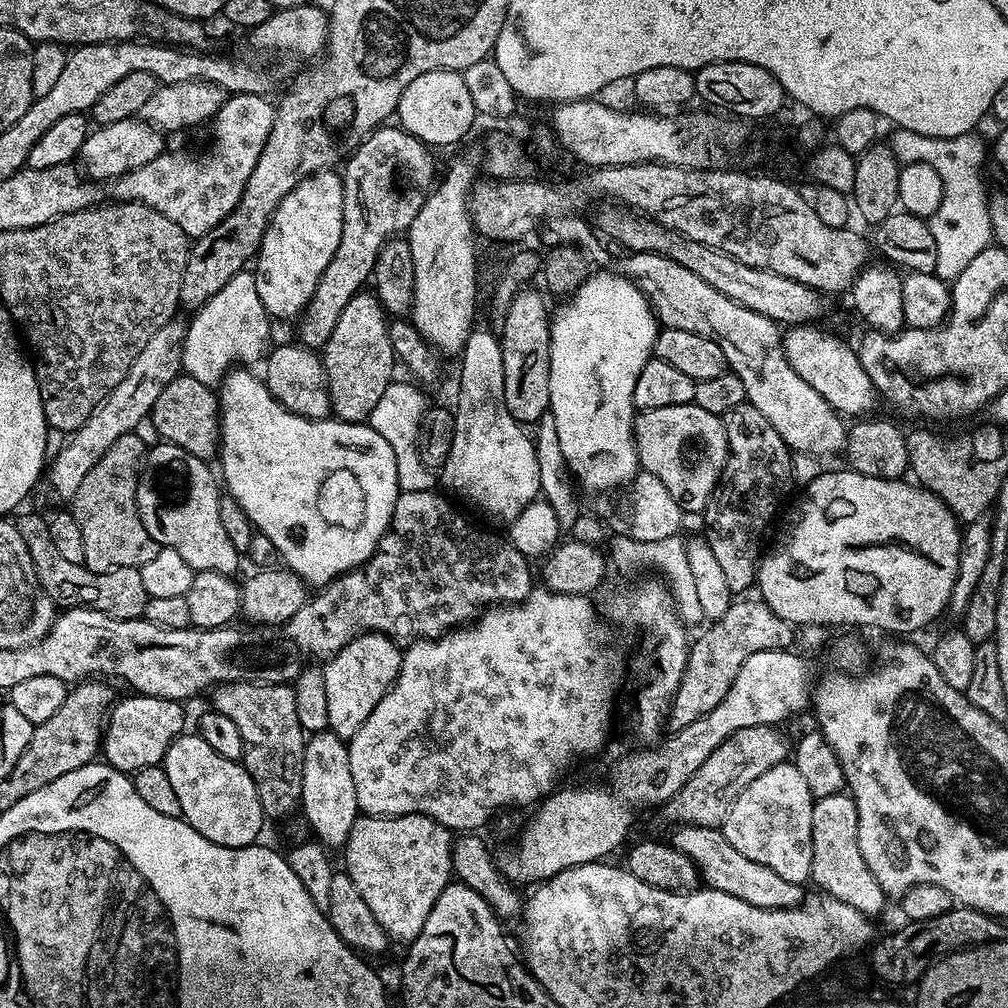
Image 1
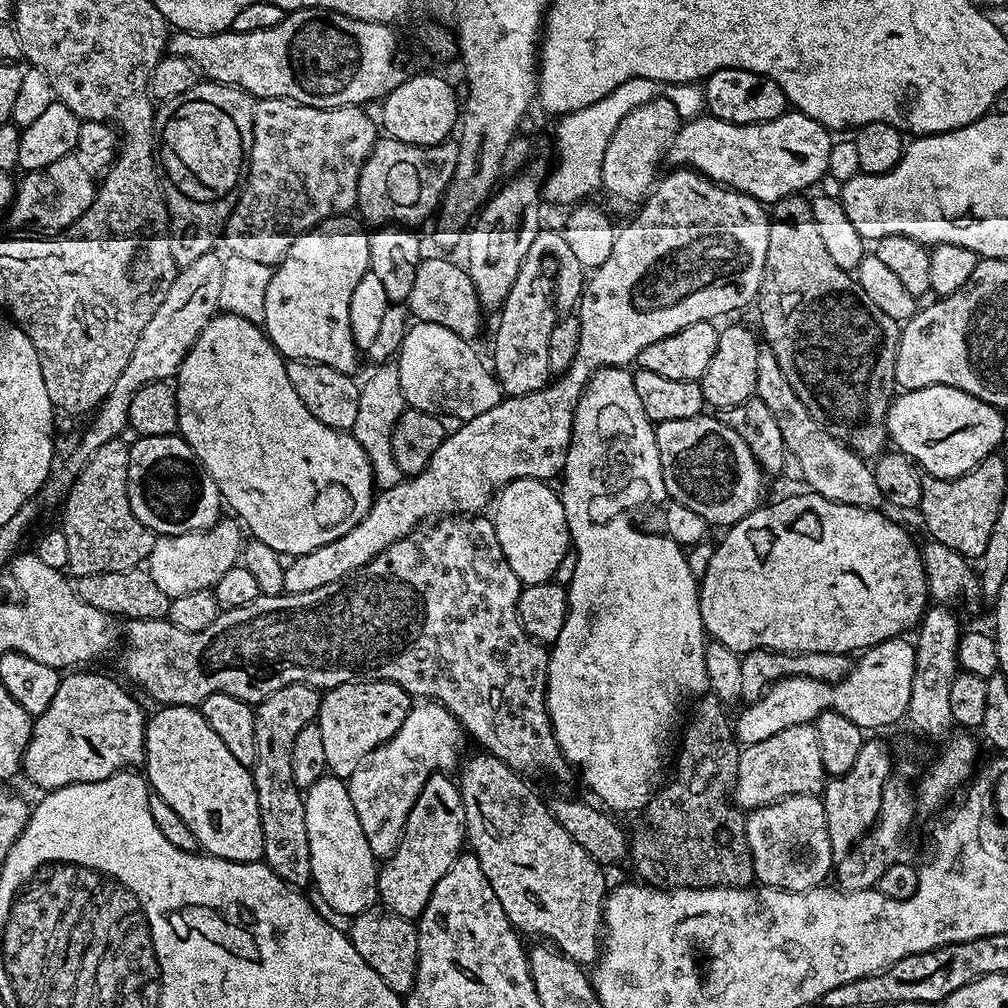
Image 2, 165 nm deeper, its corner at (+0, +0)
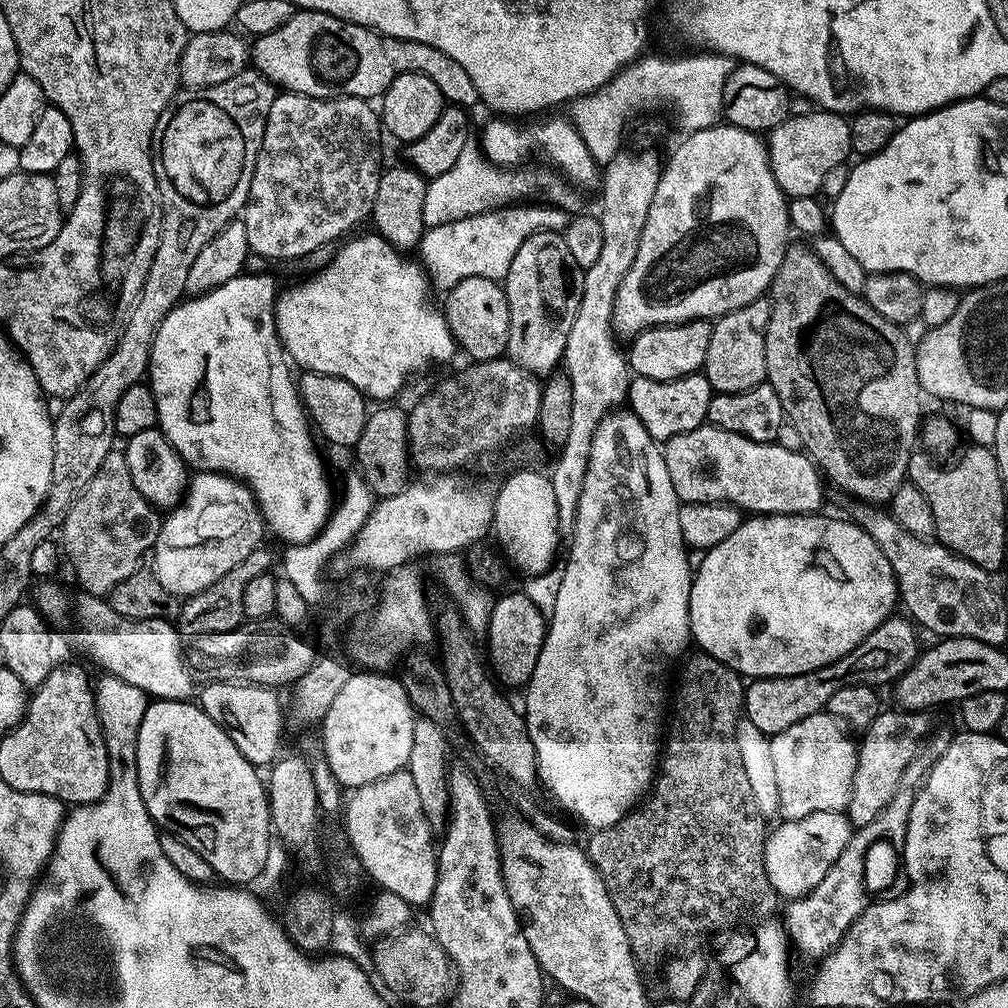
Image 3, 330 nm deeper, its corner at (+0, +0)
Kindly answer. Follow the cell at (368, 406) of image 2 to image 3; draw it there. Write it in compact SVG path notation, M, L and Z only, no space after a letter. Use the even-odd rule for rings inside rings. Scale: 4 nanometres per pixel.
M513 202L456 221L427 227L420 237L418 253L431 283L447 290L464 277L478 276L503 281L514 254L526 237L537 231L562 232L569 224L570 216L563 207L546 202L535 203L524 205L524 202Z

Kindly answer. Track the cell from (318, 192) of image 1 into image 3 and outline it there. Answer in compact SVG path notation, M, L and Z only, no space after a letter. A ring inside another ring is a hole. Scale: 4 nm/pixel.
M371 234L372 236L356 236L353 235L353 240L345 239L339 245L340 249L336 252L336 257L325 266L321 272L313 274L309 280L304 280L301 284L296 284L293 288L288 288L279 293L274 301L274 315L276 318L276 337L280 339L280 344L283 346L287 359L293 365L297 364L297 369L307 370L310 372L322 372L337 376L338 378L346 378L346 382L350 382L359 392L363 392L365 397L372 396L376 402L388 402L392 395L399 390L404 384L404 379L411 372L416 372L419 368L424 368L428 363L444 364L451 358L455 352L458 352L458 345L450 326L446 322L443 311L439 307L436 308L432 304L428 304L428 288L430 289L430 279L425 267L422 263L411 260L411 255L405 254L395 244L390 243L379 234Z

